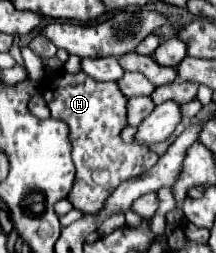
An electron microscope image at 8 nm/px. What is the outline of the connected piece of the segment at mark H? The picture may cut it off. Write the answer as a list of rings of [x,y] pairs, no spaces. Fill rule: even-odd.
[[[61,72],[41,88],[41,96],[47,102],[51,116],[69,126],[73,162],[77,168],[69,200],[81,212],[99,216],[107,198],[121,182],[147,172],[157,162],[159,156],[149,148],[141,148],[139,144],[125,144],[121,140],[121,130],[127,126],[129,98],[119,90],[117,82],[95,82],[85,72]]]

